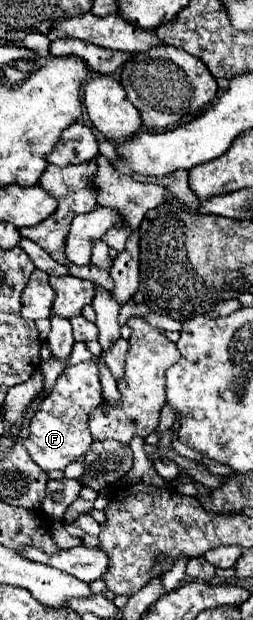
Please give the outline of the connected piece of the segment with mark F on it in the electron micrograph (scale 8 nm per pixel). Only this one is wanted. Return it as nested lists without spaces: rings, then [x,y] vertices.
[[[79,363],[61,373],[51,393],[43,399],[41,409],[29,427],[29,437],[23,441],[29,457],[43,469],[65,469],[71,461],[85,455],[93,443],[89,431],[89,415],[105,403],[99,381],[99,363]]]

